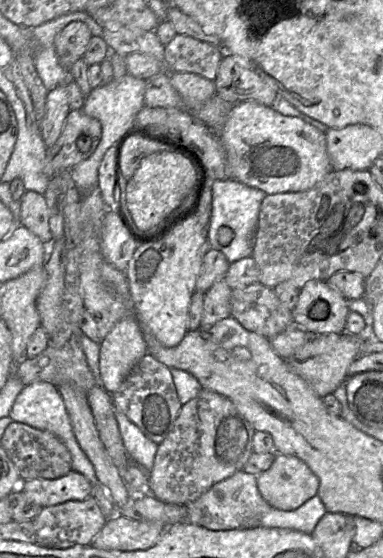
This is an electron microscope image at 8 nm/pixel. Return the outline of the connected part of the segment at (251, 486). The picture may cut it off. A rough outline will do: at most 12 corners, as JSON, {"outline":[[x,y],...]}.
{"outline":[[244,470],[187,504],[211,531],[265,527],[312,534],[328,512],[317,494],[275,509]]}

